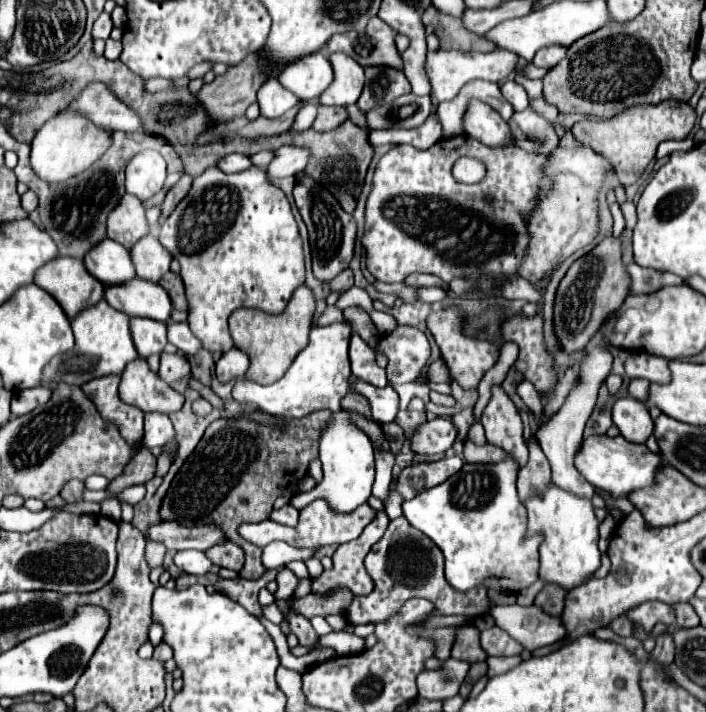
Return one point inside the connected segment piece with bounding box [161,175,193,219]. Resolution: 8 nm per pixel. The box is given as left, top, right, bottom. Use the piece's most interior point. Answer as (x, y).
(179, 190)

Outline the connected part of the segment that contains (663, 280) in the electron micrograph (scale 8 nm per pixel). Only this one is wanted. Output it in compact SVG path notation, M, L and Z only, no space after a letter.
M635 263L627 265L627 273L631 277L631 295L643 295L643 293L655 293L669 285L681 285L683 281L673 273L661 273L655 269L643 269Z

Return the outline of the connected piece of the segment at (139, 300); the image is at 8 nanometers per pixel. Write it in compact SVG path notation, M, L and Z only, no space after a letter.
M135 277L131 283L123 283L123 287L107 287L105 299L111 303L111 307L131 317L147 317L161 323L167 323L173 311L167 291L163 291L161 285L147 283L139 277Z

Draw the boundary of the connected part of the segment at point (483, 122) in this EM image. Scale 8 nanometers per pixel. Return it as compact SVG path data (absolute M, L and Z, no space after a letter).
M471 103L467 109L467 123L465 123L467 135L479 139L483 145L489 147L511 147L513 145L513 133L507 121L501 119L501 115L487 107L485 103Z

